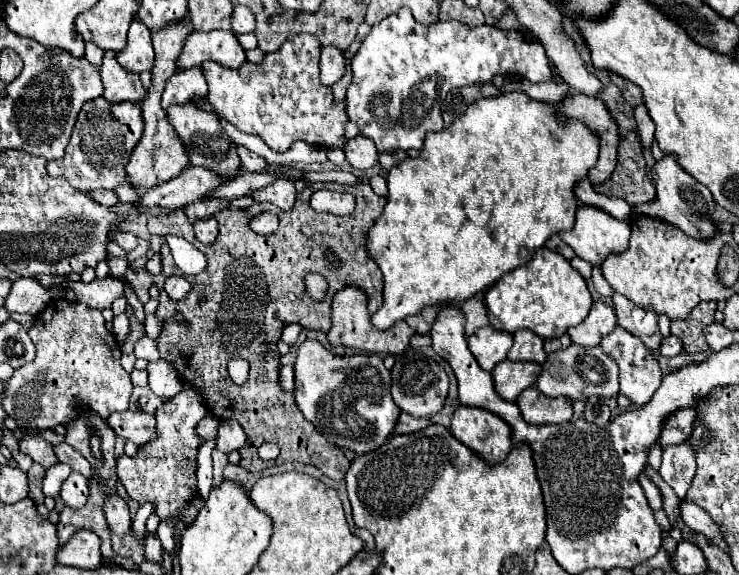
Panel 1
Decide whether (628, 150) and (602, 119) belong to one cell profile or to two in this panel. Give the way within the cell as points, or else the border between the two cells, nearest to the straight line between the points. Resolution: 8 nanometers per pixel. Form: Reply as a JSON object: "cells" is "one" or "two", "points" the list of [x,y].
{"cells":"two","points":[[595,187],[606,182],[608,177],[614,172],[617,164],[618,146],[623,135]]}

